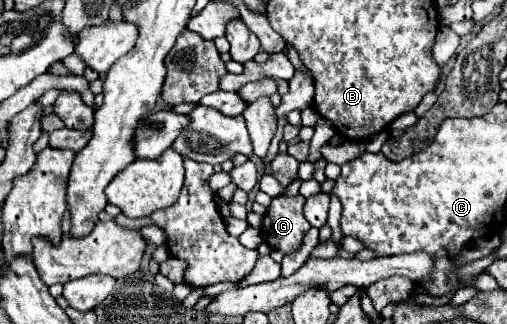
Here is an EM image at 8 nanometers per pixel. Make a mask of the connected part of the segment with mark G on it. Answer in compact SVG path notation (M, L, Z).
M275 197L263 215L263 239L269 247L281 251L283 255L299 251L305 233L311 229L303 215L305 197Z

